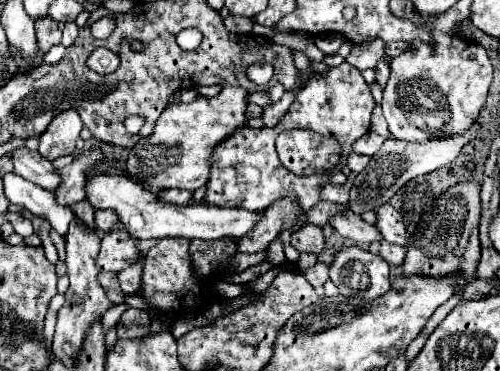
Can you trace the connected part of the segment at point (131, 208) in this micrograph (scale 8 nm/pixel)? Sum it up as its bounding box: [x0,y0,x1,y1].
[87,173,261,239]

